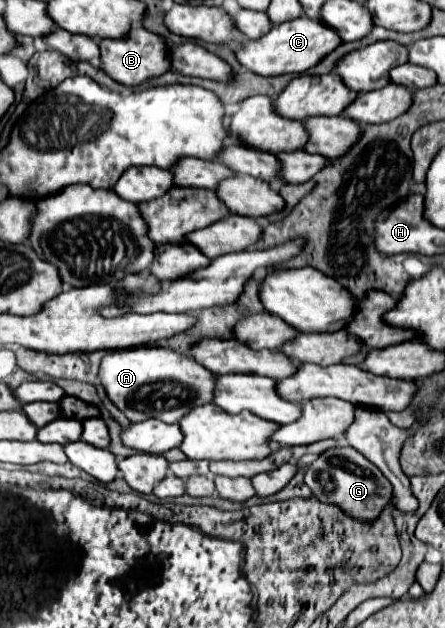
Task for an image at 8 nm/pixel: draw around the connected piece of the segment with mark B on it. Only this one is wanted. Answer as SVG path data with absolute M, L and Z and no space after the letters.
M143 26L131 28L125 40L99 40L103 72L109 74L115 82L125 86L139 86L149 78L157 78L171 70L171 60L167 54L167 44L163 36L157 36Z

